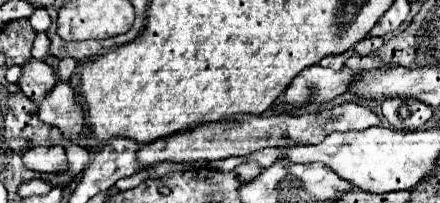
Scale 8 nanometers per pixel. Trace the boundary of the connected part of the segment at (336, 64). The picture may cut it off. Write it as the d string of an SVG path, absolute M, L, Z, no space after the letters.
M349 49L349 53L341 53L341 55L327 55L327 57L323 57L323 59L321 59L321 63L319 63L319 65L321 65L321 67L331 67L331 69L339 71L351 55L355 55L355 53L353 53L353 49Z

